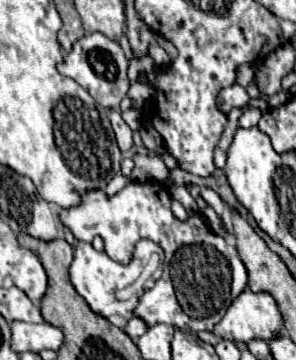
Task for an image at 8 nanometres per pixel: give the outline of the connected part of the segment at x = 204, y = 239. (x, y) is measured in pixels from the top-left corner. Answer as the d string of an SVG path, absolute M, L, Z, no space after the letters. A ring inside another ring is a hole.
M130 182L118 194L108 198L102 190L88 192L78 208L62 210L60 220L72 230L78 240L92 240L100 236L104 240L104 252L128 264L132 260L134 244L142 238L156 242L164 250L164 274L154 288L146 290L138 300L134 316L154 326L158 322L176 326L182 332L214 330L214 326L226 314L226 308L248 288L248 272L234 246L214 234L202 214L194 214L188 220L178 220L170 210L170 194L164 184L158 182Z

